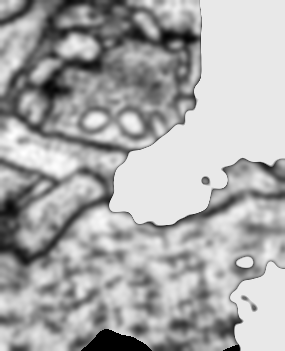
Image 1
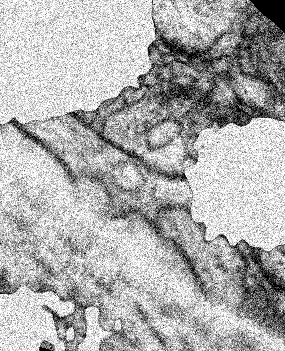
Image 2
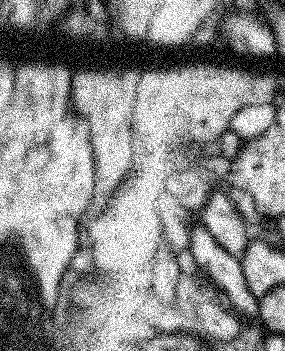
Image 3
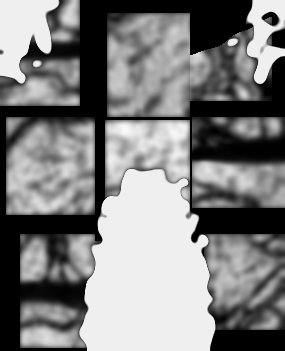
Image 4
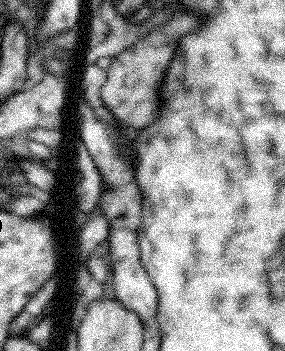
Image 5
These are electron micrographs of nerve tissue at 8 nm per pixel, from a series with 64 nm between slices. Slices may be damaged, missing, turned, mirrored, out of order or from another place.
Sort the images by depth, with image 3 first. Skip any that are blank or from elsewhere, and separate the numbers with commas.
3, 1, 2, 4, 5

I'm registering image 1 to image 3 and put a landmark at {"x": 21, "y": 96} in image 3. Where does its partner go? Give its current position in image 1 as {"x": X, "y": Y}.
{"x": 187, "y": 263}

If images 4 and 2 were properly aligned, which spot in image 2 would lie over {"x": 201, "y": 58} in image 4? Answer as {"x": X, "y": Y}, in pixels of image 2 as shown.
{"x": 275, "y": 47}

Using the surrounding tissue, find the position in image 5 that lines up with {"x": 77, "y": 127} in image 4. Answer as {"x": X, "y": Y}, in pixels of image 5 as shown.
{"x": 150, "y": 127}

